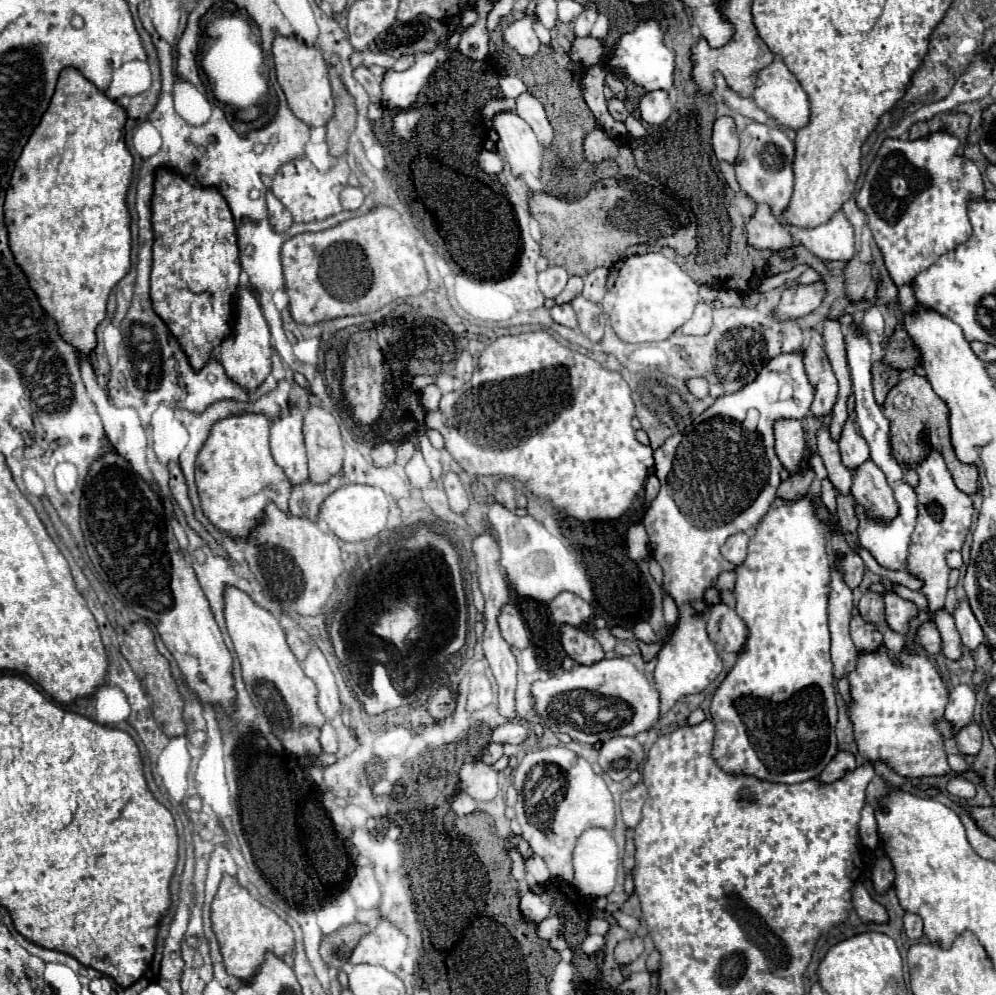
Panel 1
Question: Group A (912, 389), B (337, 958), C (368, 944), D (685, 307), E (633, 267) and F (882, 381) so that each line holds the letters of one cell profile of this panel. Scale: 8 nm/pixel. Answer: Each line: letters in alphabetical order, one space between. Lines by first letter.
A
B
C
D E
F

